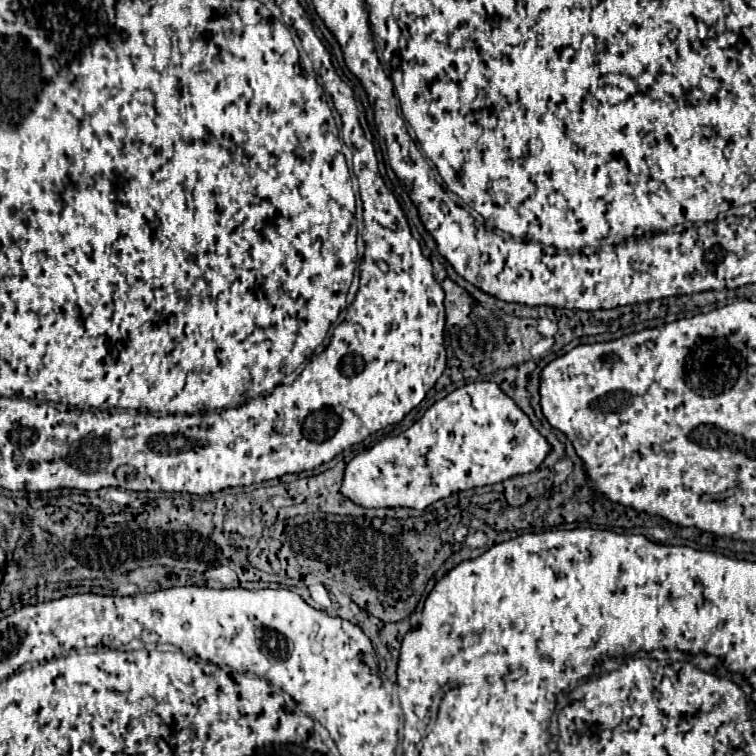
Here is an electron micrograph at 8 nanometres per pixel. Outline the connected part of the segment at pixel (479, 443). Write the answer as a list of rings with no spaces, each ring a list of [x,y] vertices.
[[[466,383],[436,401],[410,429],[388,437],[356,455],[344,473],[342,495],[360,507],[412,507],[426,509],[450,493],[494,485],[514,475],[534,471],[550,453],[550,443],[532,427],[530,419],[496,383]]]

